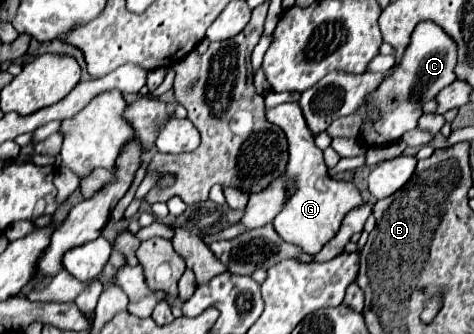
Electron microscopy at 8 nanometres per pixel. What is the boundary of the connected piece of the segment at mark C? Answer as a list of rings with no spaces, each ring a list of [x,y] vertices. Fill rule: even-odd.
[[[421,21],[413,35],[409,45],[403,51],[403,57],[399,63],[393,65],[391,75],[387,75],[375,91],[371,91],[365,99],[365,103],[355,111],[361,119],[361,137],[363,141],[371,145],[387,145],[391,141],[397,141],[405,131],[411,131],[417,127],[419,117],[423,115],[423,103],[437,97],[441,89],[451,85],[457,65],[457,43],[453,37],[449,37],[437,23],[433,21]],[[371,109],[379,111],[379,119],[371,121]]]

